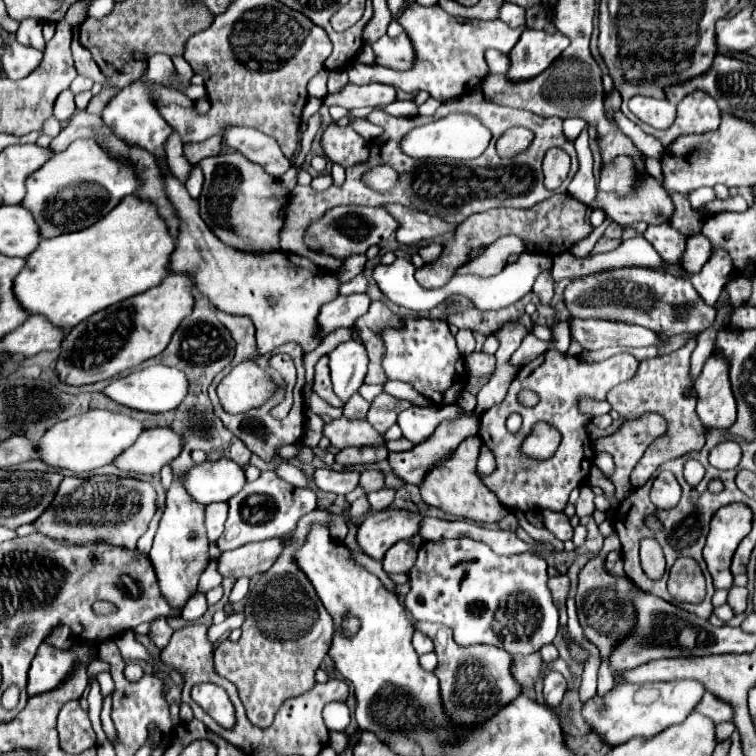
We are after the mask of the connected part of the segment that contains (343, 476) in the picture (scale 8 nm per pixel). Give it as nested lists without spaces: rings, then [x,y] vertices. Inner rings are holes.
[[[317,468],[313,472],[313,482],[323,492],[349,494],[351,490],[357,488],[359,472],[351,472],[351,470],[337,472],[337,470],[331,470],[331,468]]]

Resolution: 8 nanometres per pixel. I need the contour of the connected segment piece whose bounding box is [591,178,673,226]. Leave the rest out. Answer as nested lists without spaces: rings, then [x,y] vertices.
[[[651,178],[639,190],[627,198],[617,198],[615,194],[599,194],[591,208],[601,208],[617,224],[625,226],[631,222],[661,224],[669,222],[673,214],[673,204],[669,194]]]

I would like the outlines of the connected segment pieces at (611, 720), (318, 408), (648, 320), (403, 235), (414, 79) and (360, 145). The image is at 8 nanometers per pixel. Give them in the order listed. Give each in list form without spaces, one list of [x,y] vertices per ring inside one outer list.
[[[673,680],[673,682],[649,682],[649,684],[627,684],[619,682],[605,696],[595,694],[595,698],[583,702],[581,714],[589,728],[605,740],[609,746],[623,744],[631,738],[653,738],[669,726],[681,724],[695,704],[705,694],[705,688],[695,680]]]
[[[315,392],[311,394],[311,410],[313,410],[315,414],[319,414],[319,416],[331,416],[333,420],[343,414],[343,408],[333,408],[333,406],[329,406],[329,404],[327,404],[325,400],[321,400]]]
[[[623,266],[571,280],[563,292],[563,302],[573,318],[639,324],[659,336],[699,334],[715,322],[715,308],[697,296],[691,282],[643,266]]]
[[[385,204],[383,206],[399,224],[397,228],[397,242],[401,244],[415,244],[419,240],[429,240],[447,232],[453,232],[457,224],[443,222],[437,216],[429,216],[425,212],[405,208],[403,204]]]
[[[411,2],[409,8],[397,18],[397,22],[407,30],[413,48],[417,52],[415,66],[407,72],[397,72],[385,66],[365,66],[365,64],[351,64],[347,68],[349,80],[353,84],[391,84],[397,88],[403,88],[405,92],[429,92],[435,100],[443,102],[453,96],[469,94],[485,76],[487,76],[487,64],[483,58],[483,52],[487,48],[513,48],[529,26],[541,26],[541,30],[551,22],[551,8],[549,6],[533,6],[527,8],[527,20],[519,28],[509,28],[501,20],[469,20],[461,16],[449,16],[439,4],[435,6],[419,6],[417,2]]]
[[[331,122],[323,136],[321,148],[331,162],[341,164],[343,168],[363,164],[369,160],[369,146],[363,136],[359,136],[351,126],[339,126]]]

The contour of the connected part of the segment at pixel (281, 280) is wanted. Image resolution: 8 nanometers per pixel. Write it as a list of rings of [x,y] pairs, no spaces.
[[[169,172],[165,174],[165,182],[167,182],[167,198],[177,208],[179,218],[181,218],[179,240],[169,262],[169,274],[187,274],[197,286],[197,290],[201,290],[201,294],[205,294],[215,308],[221,308],[223,312],[229,312],[229,314],[249,316],[257,330],[259,352],[265,354],[267,350],[273,350],[289,340],[299,342],[303,346],[303,352],[311,352],[319,344],[319,338],[315,338],[315,332],[317,332],[315,318],[319,314],[319,308],[325,302],[331,302],[333,298],[337,298],[339,282],[335,280],[335,276],[331,272],[317,268],[311,260],[297,254],[237,252],[237,248],[229,248],[229,244],[221,244],[221,240],[217,240],[217,236],[213,236],[213,232],[209,232],[209,226],[201,220],[199,204],[187,194],[185,186],[181,186],[181,182]]]

